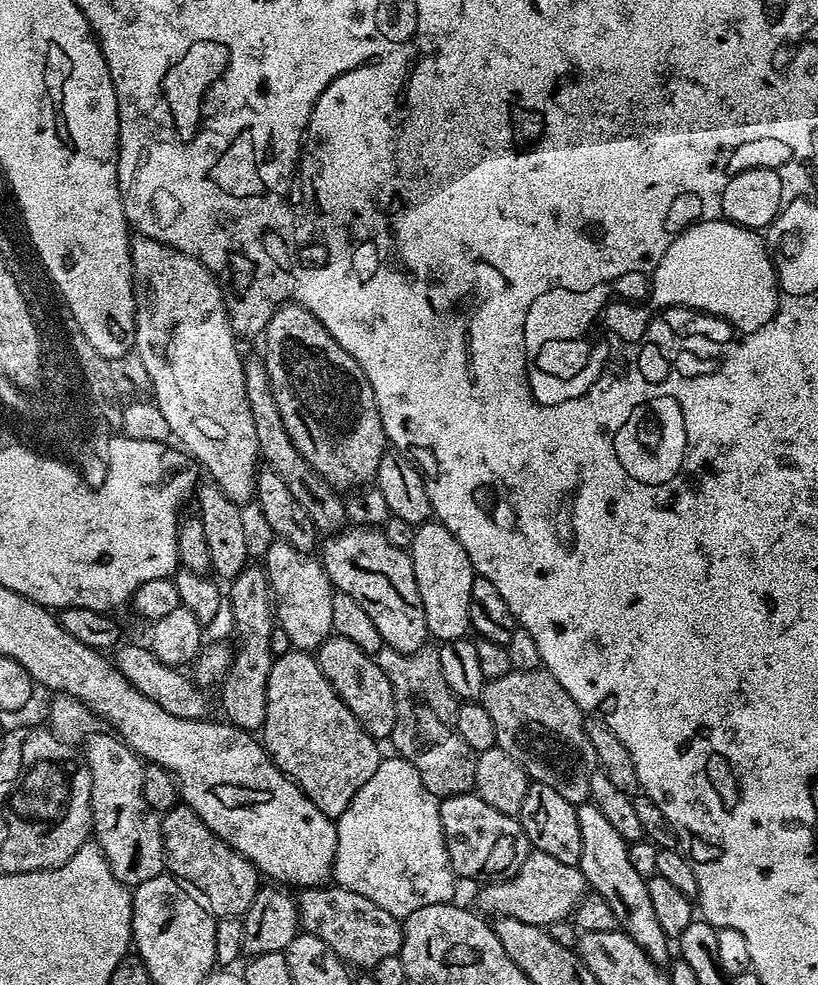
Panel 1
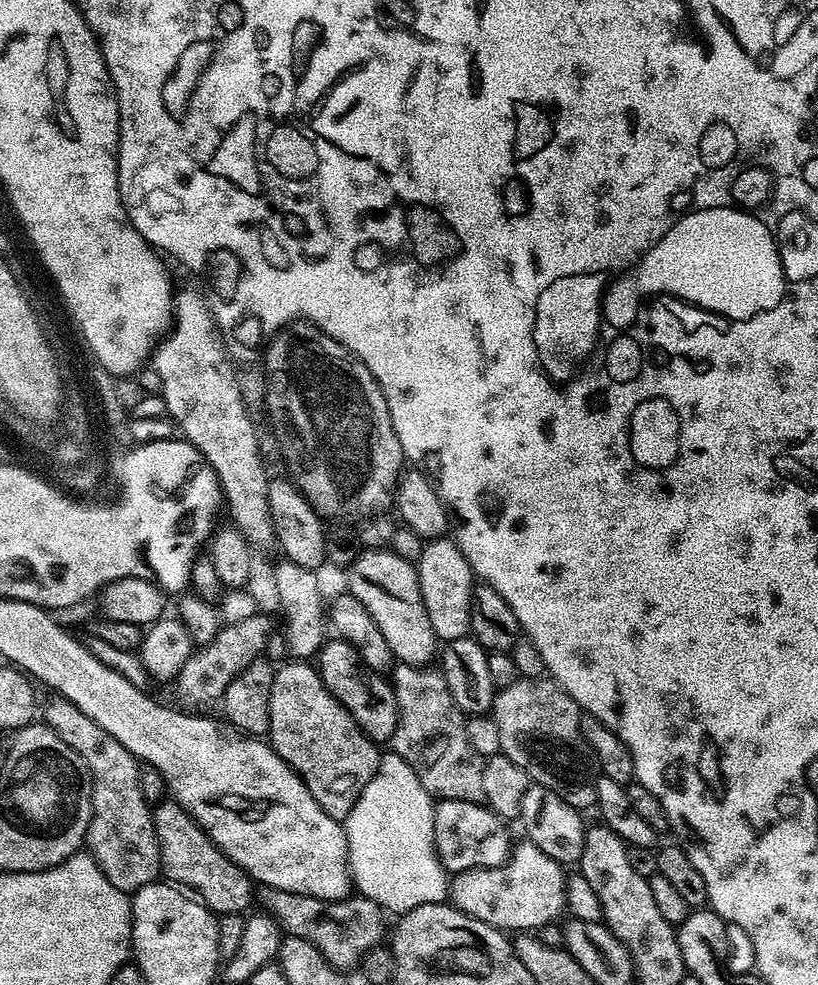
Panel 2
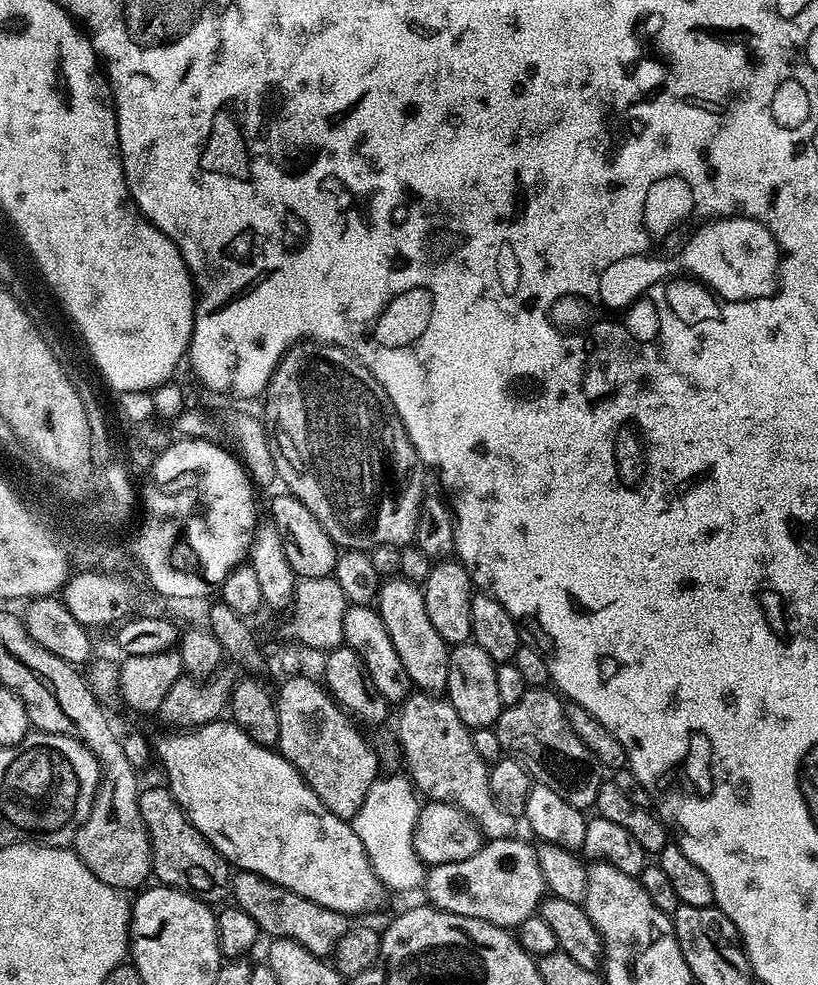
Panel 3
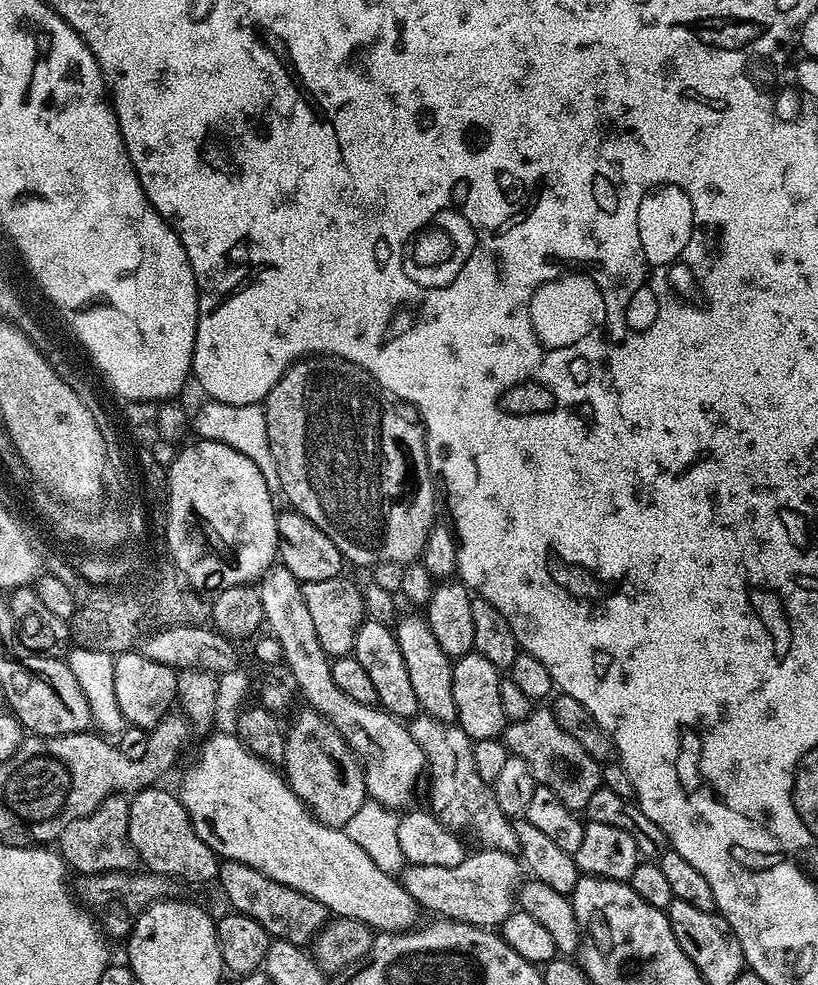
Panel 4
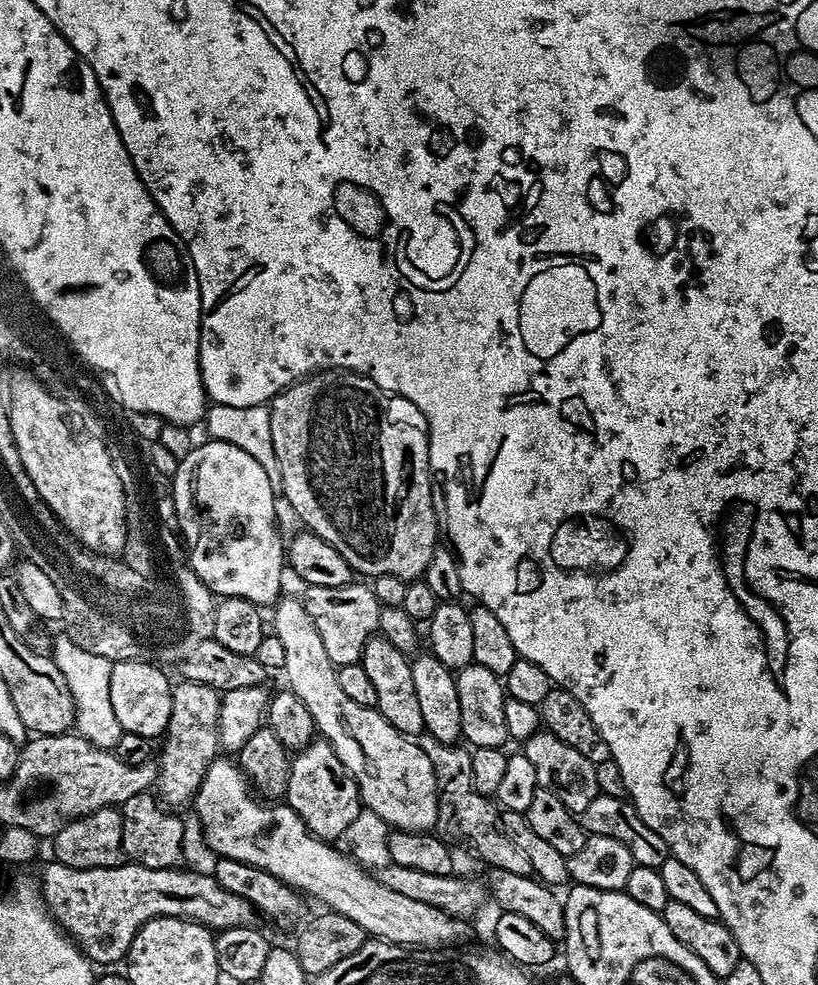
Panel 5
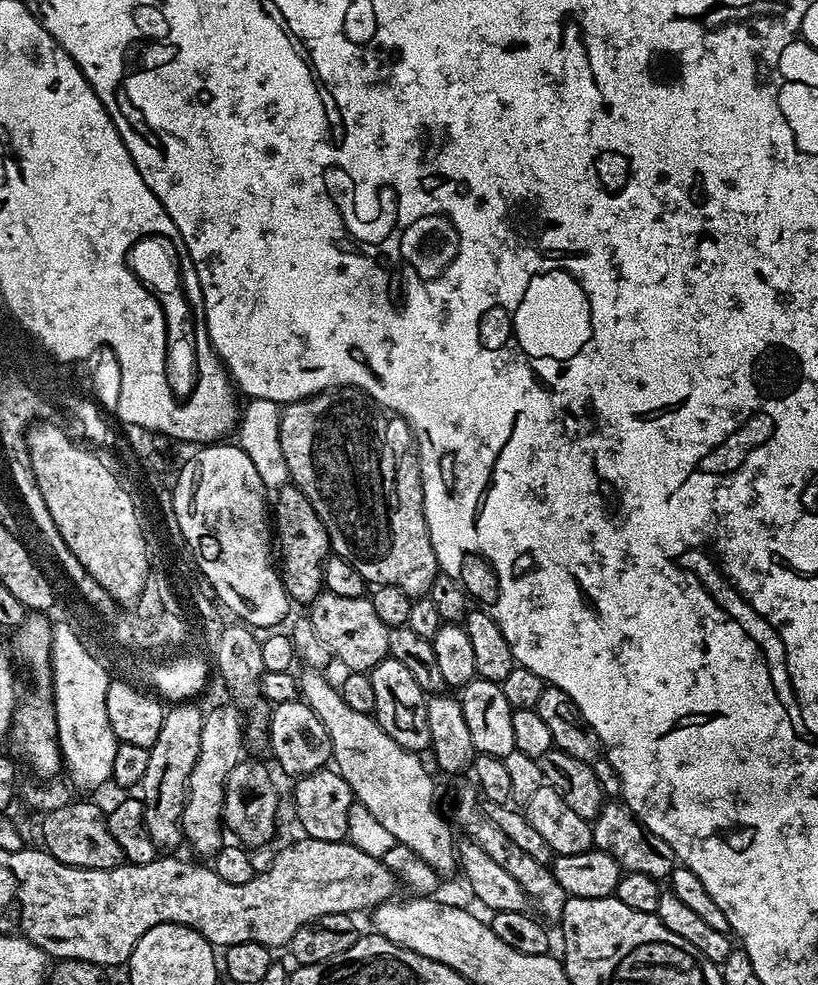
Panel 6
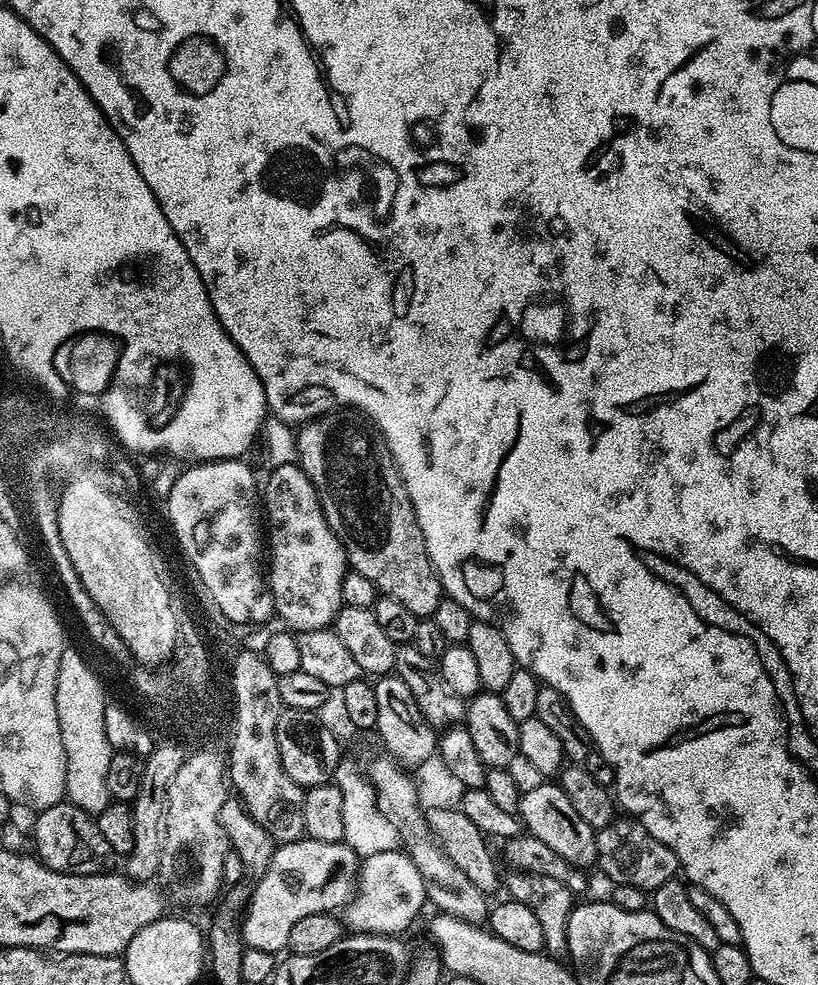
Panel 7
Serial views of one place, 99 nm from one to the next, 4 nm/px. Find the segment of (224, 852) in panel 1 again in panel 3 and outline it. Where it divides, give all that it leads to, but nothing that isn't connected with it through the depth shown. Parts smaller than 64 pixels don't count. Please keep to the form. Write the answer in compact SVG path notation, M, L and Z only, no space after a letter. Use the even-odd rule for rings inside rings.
M145 787L140 794L140 813L142 814L142 822L146 822L146 830L152 843L152 876L155 877L155 879L160 879L157 881L159 881L161 885L170 888L185 889L191 896L198 897L199 900L203 900L204 903L209 906L219 905L221 902L224 902L219 902L219 900L229 899L230 865L228 861L225 860L223 854L193 826L184 809L181 808L180 803L175 800L167 787Z

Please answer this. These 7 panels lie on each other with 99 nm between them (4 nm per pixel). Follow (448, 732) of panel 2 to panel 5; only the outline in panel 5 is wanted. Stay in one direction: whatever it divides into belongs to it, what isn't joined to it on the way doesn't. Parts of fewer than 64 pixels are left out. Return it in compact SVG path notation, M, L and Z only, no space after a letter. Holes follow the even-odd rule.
M429 735L423 737L422 747L434 766L436 786L440 793L440 809L436 819L439 835L444 838L453 836L462 847L469 848L486 863L493 864L493 869L519 876L533 875L526 850L512 841L511 834L504 828L497 805L474 786L471 751L467 747L460 748L459 743L443 744Z

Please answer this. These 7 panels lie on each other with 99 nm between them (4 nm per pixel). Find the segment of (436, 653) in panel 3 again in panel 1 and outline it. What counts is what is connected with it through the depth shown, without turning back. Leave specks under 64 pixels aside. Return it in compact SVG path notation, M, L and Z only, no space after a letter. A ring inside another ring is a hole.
M359 526L341 530L325 540L328 541L324 544L322 563L333 589L348 592L370 614L387 647L399 652L416 652L429 643L426 610L422 610L412 558L405 549L390 546L383 531Z

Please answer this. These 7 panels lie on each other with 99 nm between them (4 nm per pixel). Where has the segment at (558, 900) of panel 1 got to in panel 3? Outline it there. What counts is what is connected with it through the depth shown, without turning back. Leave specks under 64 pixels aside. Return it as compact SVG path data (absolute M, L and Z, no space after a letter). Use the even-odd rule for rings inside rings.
M516 839L488 840L478 854L462 858L462 862L431 865L422 885L423 891L428 891L427 903L450 914L485 920L499 928L519 929L526 918L537 915L546 889L536 848Z

